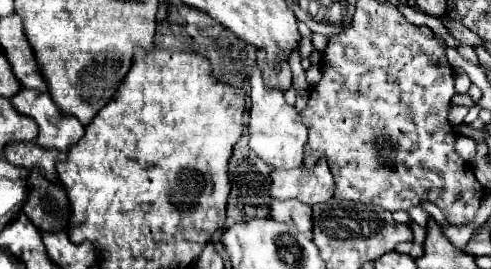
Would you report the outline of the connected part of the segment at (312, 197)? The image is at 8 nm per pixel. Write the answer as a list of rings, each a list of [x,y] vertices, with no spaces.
[[[320,159],[314,167],[306,169],[288,169],[274,171],[270,193],[278,201],[296,199],[304,205],[324,203],[334,195],[334,177],[326,167],[326,161]]]

